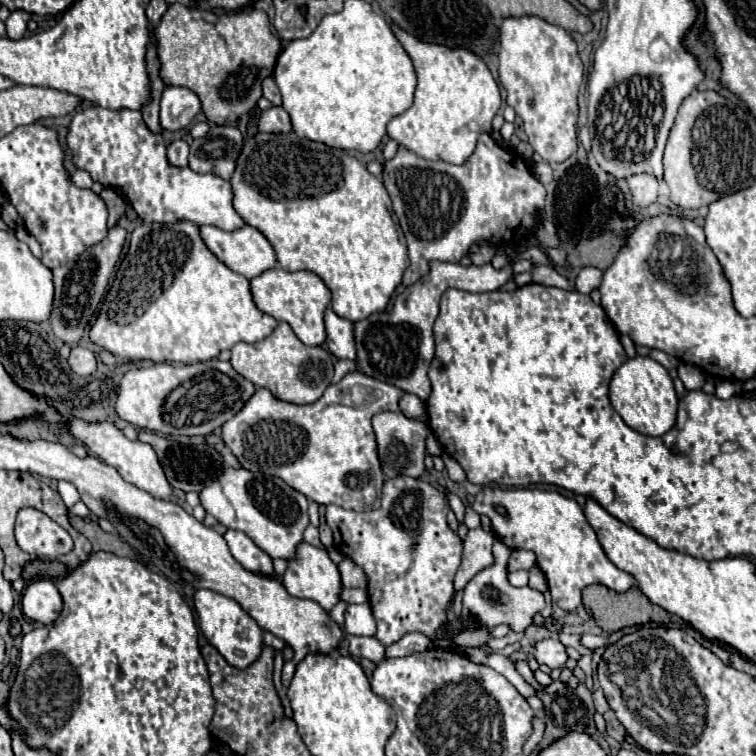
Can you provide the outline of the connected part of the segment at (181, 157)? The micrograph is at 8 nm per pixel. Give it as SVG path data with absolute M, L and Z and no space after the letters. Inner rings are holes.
M175 140L167 148L167 160L171 166L177 166L177 168L187 166L187 154L189 154L189 146L185 140Z

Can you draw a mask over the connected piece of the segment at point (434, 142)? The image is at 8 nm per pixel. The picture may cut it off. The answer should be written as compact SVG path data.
M399 28L393 32L413 60L417 88L413 106L389 122L387 136L425 160L465 164L475 152L479 136L491 132L491 120L501 106L501 94L487 64L465 48L451 50L439 44L423 44L415 36L399 32Z

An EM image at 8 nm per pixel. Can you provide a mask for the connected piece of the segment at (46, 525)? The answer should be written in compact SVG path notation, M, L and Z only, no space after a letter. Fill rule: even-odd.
M21 508L17 512L14 534L18 546L34 557L55 560L73 548L67 530L35 508Z

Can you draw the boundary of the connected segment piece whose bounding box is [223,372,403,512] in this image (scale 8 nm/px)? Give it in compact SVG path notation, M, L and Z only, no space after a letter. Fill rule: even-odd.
M351 372L351 374L347 374L341 382L331 384L331 386L323 392L323 396L321 396L317 402L307 404L307 406L299 406L299 404L291 404L291 402L279 400L279 398L275 398L267 388L257 388L255 396L251 396L251 400L243 406L243 410L237 412L227 424L223 424L223 440L225 440L225 444L231 448L231 452L237 456L237 460L241 462L243 468L253 470L253 472L265 472L265 474L269 474L269 476L281 478L285 484L289 484L289 486L295 488L297 492L305 494L307 500L311 500L311 502L325 504L325 506L327 506L327 504L339 504L339 506L343 506L343 508L353 508L353 510L365 512L365 508L367 508L369 504L373 504L375 498L377 498L377 506L379 506L381 488L383 488L383 482L385 482L385 476L383 476L383 472L381 472L381 462L379 462L379 456L377 456L377 442L375 442L373 428L371 428L371 418L373 418L377 412L383 412L383 410L397 410L397 408L399 408L397 402L399 402L399 398L401 398L401 394L403 394L403 392L401 392L399 388L395 388L395 386L391 386L391 384L387 384L387 382L381 382L381 380L377 380L377 378L371 378L371 376L363 374L363 372Z

